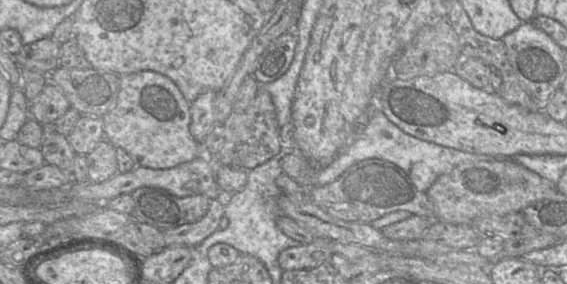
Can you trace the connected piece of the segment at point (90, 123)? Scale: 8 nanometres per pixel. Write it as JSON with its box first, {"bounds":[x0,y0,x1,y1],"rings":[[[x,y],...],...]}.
{"bounds":[67,115,104,155],"rings":[[[82,115],[67,136],[76,154],[87,155],[104,139],[103,117]]]}

